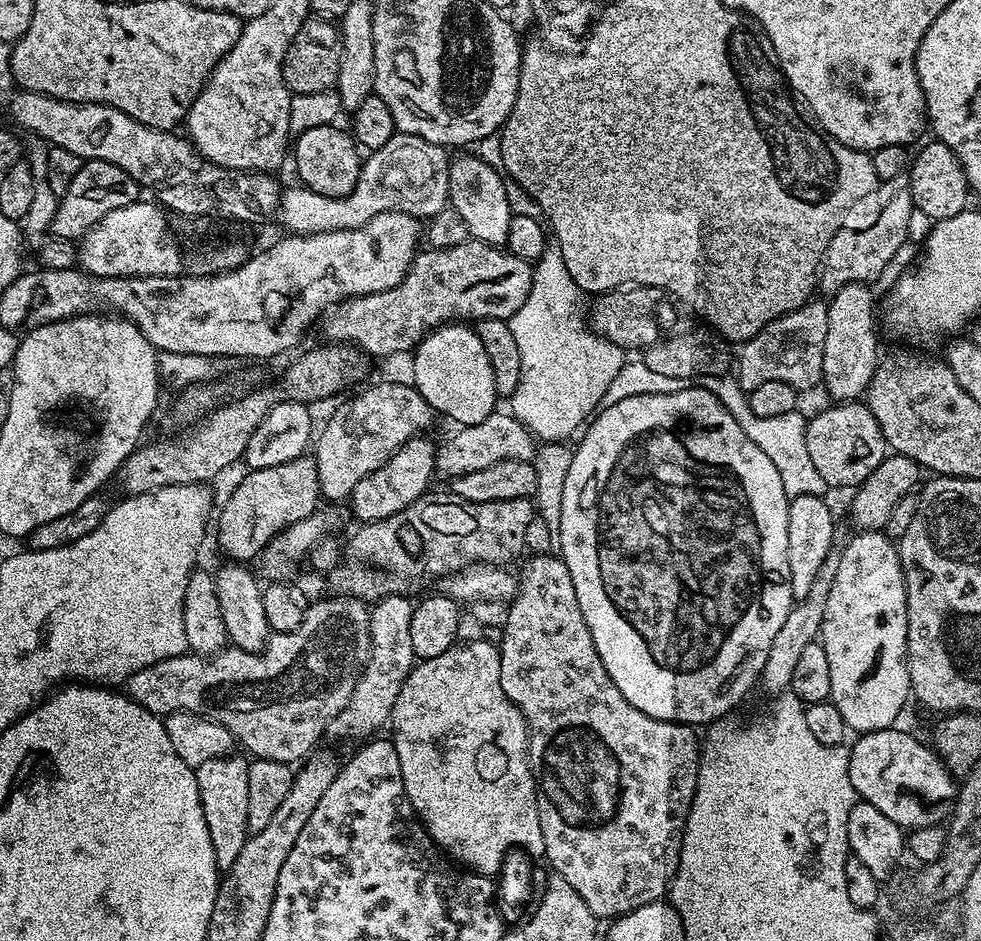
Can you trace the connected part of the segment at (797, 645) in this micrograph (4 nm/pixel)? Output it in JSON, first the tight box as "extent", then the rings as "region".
{"extent":[762,546,842,694],"region":[[[834,546],[830,554],[826,554],[826,562],[822,562],[822,567],[818,570],[818,578],[814,578],[814,586],[810,586],[810,594],[806,594],[806,598],[793,603],[790,614],[786,614],[786,622],[782,622],[778,634],[774,634],[774,643],[770,646],[770,654],[766,658],[766,666],[762,673],[762,684],[765,684],[772,694],[787,692],[791,689],[794,666],[802,655],[803,648],[817,643],[820,627],[824,621],[826,598],[830,598],[830,586],[834,586],[834,577],[838,575],[838,562],[842,562],[842,551]]]}

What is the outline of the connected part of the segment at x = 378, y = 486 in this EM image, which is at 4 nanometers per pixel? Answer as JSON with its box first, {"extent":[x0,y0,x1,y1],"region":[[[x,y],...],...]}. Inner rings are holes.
{"extent":[350,434,437,522],"region":[[[421,434],[407,440],[397,452],[382,464],[378,470],[371,472],[358,486],[354,486],[350,497],[352,512],[357,516],[357,521],[367,522],[388,518],[390,514],[396,514],[398,510],[404,510],[406,506],[415,504],[425,495],[432,476],[436,472],[437,445],[428,441],[427,435]]]}

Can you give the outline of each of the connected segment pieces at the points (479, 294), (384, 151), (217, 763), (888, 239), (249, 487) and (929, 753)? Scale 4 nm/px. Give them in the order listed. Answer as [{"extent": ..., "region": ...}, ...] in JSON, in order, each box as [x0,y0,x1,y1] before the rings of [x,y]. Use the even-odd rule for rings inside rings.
[{"extent":[318,238,533,358],"region":[[[471,238],[462,246],[420,250],[398,286],[365,296],[349,296],[347,300],[337,302],[322,313],[318,328],[324,331],[325,341],[351,345],[372,358],[383,358],[399,351],[411,353],[428,333],[446,324],[471,320],[508,321],[518,310],[522,310],[530,294],[532,269],[533,265],[529,261],[518,258],[513,252]]]},{"extent":[278,131,450,236],"region":[[[397,131],[396,135],[390,138],[390,142],[386,142],[386,146],[367,153],[366,159],[360,166],[358,182],[354,186],[354,190],[350,190],[350,194],[346,194],[342,198],[326,198],[303,186],[295,186],[296,188],[290,189],[287,187],[281,193],[278,209],[278,219],[280,218],[280,224],[284,227],[283,231],[293,236],[305,236],[330,230],[357,228],[383,212],[405,212],[417,218],[431,218],[434,214],[449,207],[450,204],[448,198],[450,156],[444,152],[447,151],[439,144],[426,142],[414,134]]]},{"extent":[194,755,250,870],"region":[[[236,755],[210,758],[208,762],[202,762],[202,766],[194,769],[198,782],[198,794],[202,798],[202,810],[206,814],[206,830],[210,830],[210,846],[214,846],[216,867],[220,870],[234,866],[234,858],[238,858],[238,853],[242,851],[242,846],[248,841],[250,835],[246,826],[246,810],[248,809],[248,784],[246,782],[250,778],[249,761]]]},{"extent":[818,186,915,296],"region":[[[900,186],[900,189],[887,200],[870,226],[840,228],[827,246],[818,277],[819,289],[831,296],[844,285],[874,283],[873,281],[881,276],[901,250],[910,232],[910,224],[915,212],[913,196],[906,186]]]},{"extent":[215,454,321,562],"region":[[[305,454],[282,466],[266,466],[245,471],[236,489],[224,500],[220,517],[215,517],[216,540],[232,562],[252,562],[259,552],[263,553],[289,524],[306,519],[321,507],[320,483],[315,459]]]},{"extent":[848,726,958,830],"region":[[[900,726],[866,732],[855,739],[848,753],[850,782],[863,803],[882,810],[890,822],[905,830],[940,824],[949,815],[958,784],[939,752],[927,743],[919,744]]]}]

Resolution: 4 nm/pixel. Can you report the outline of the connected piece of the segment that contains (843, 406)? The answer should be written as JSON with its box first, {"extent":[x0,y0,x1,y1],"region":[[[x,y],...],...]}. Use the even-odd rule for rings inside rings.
{"extent":[806,402,889,490],"region":[[[836,402],[831,406],[833,408],[824,408],[808,420],[806,450],[829,489],[852,490],[870,478],[872,471],[883,462],[889,447],[867,403]]]}

